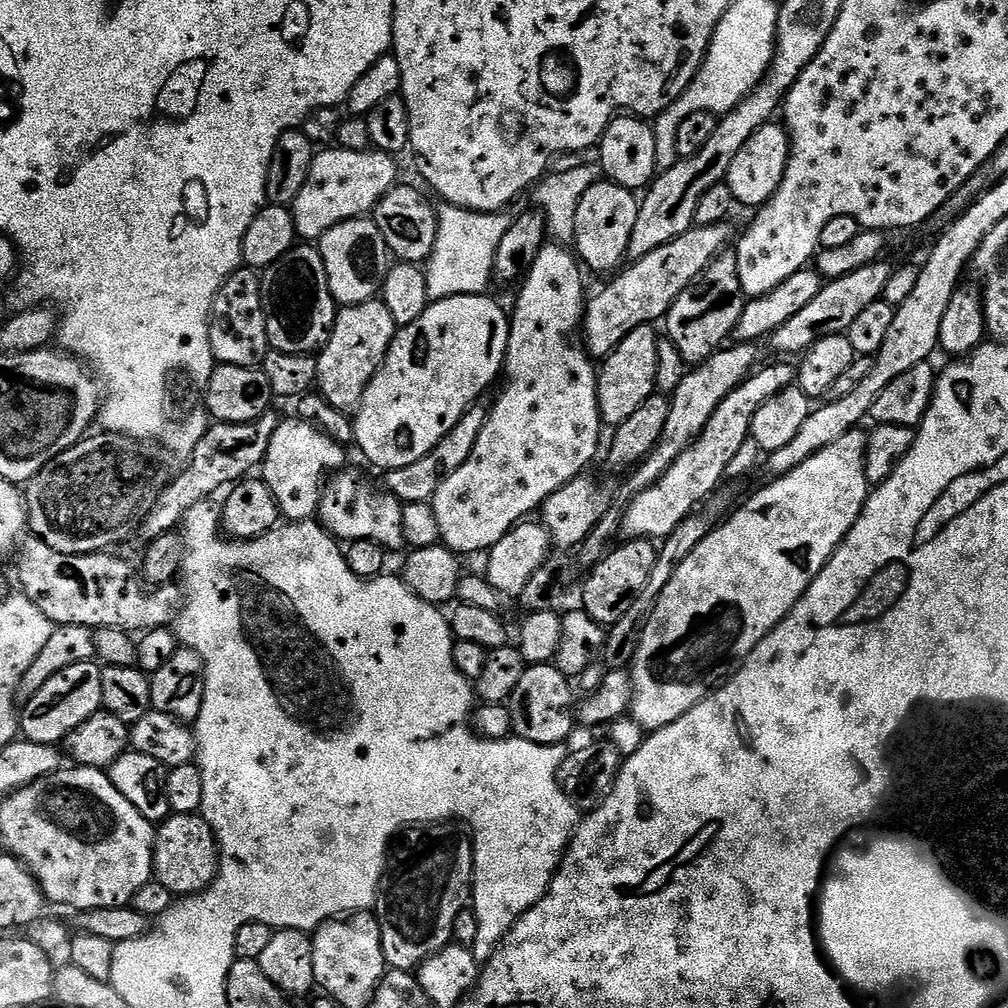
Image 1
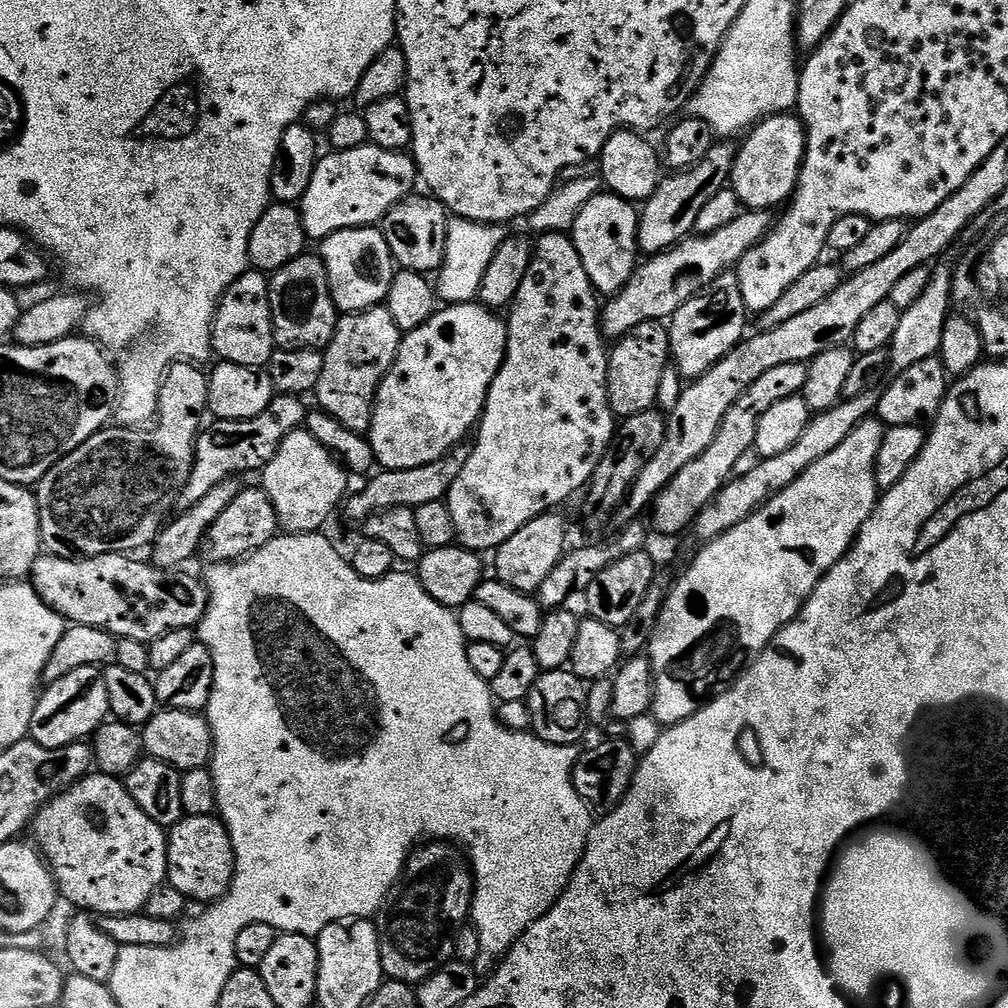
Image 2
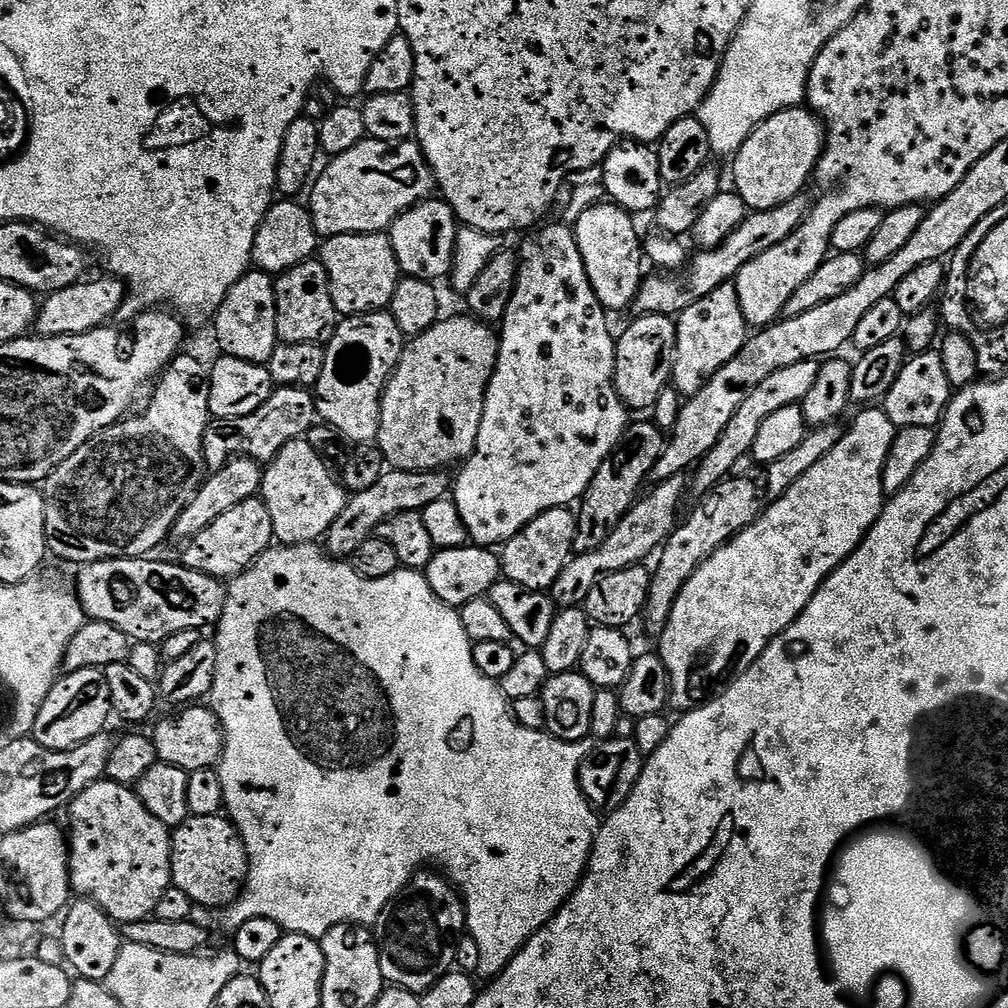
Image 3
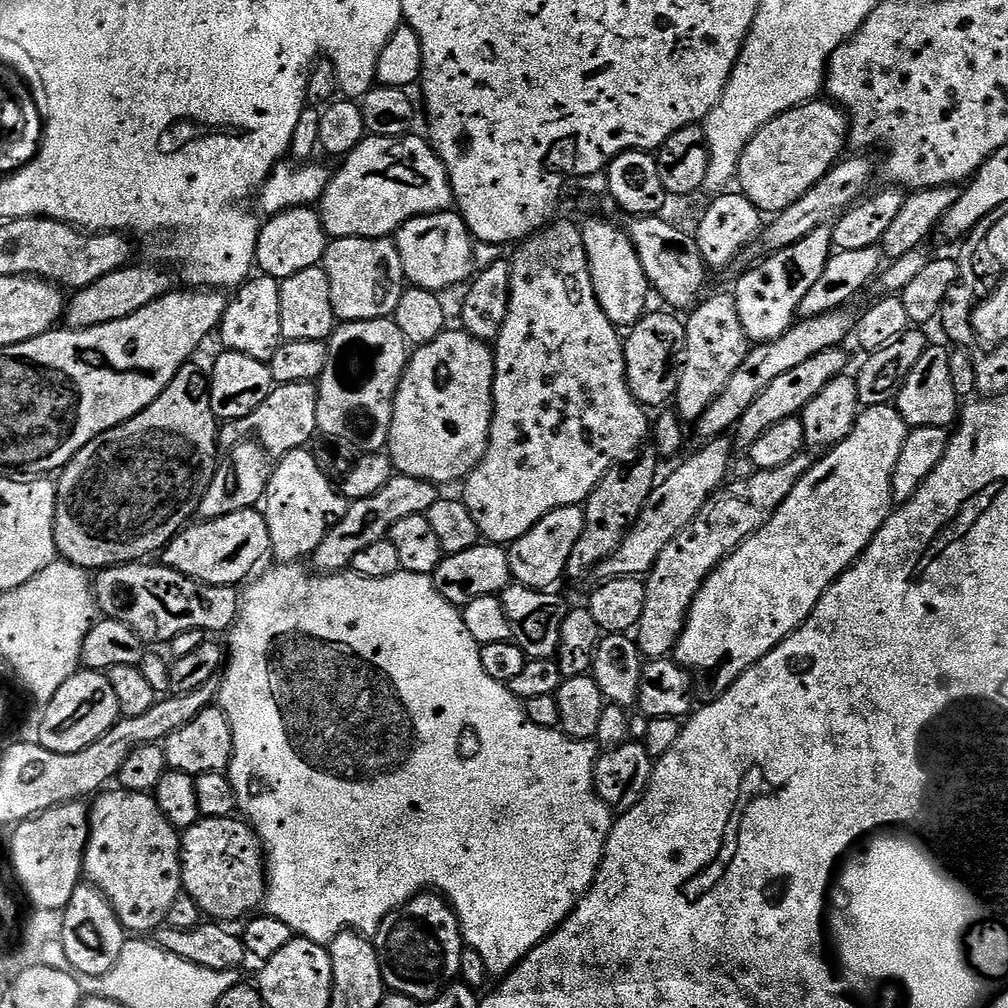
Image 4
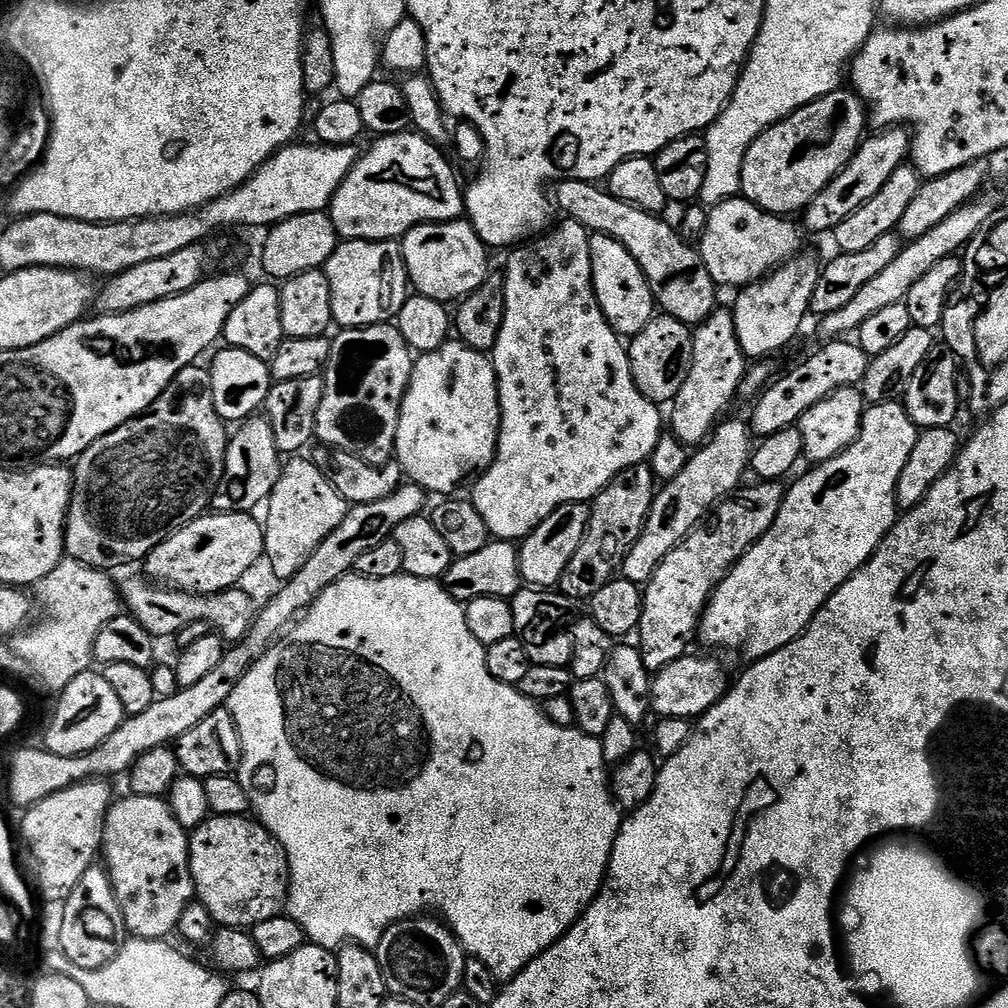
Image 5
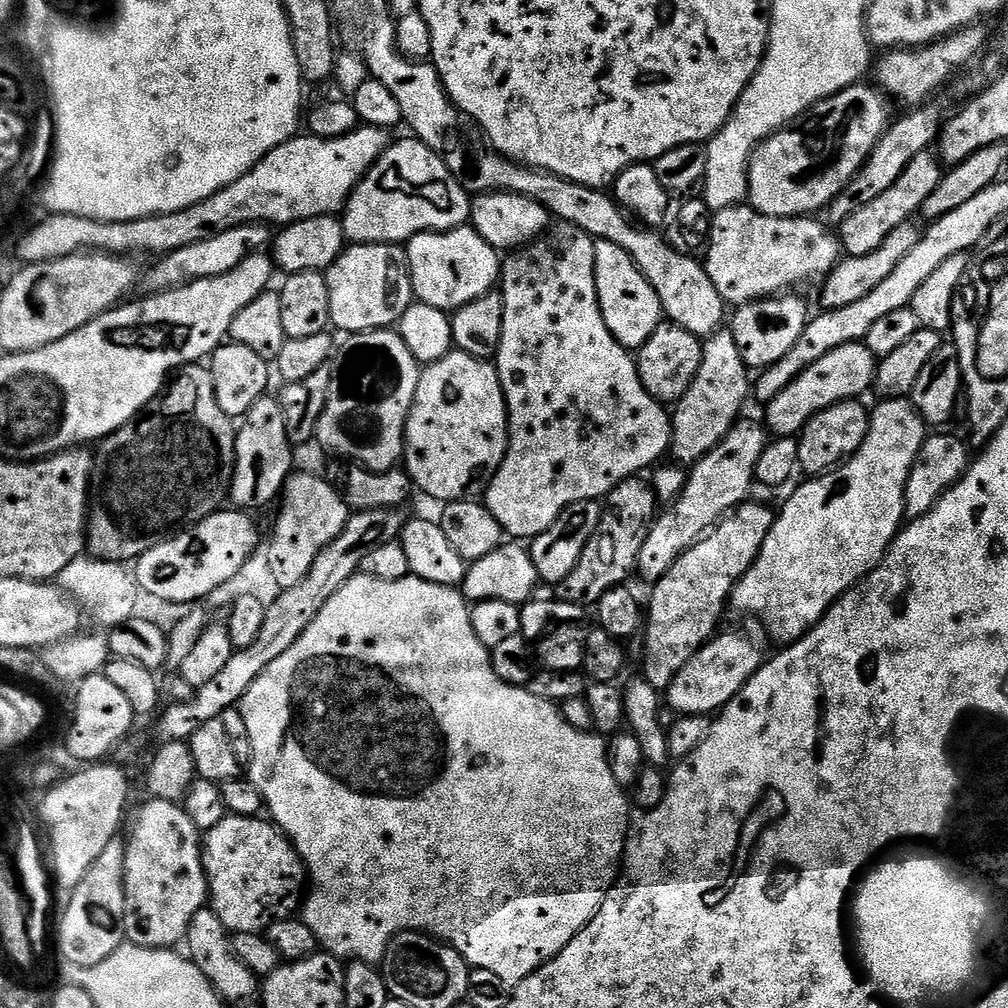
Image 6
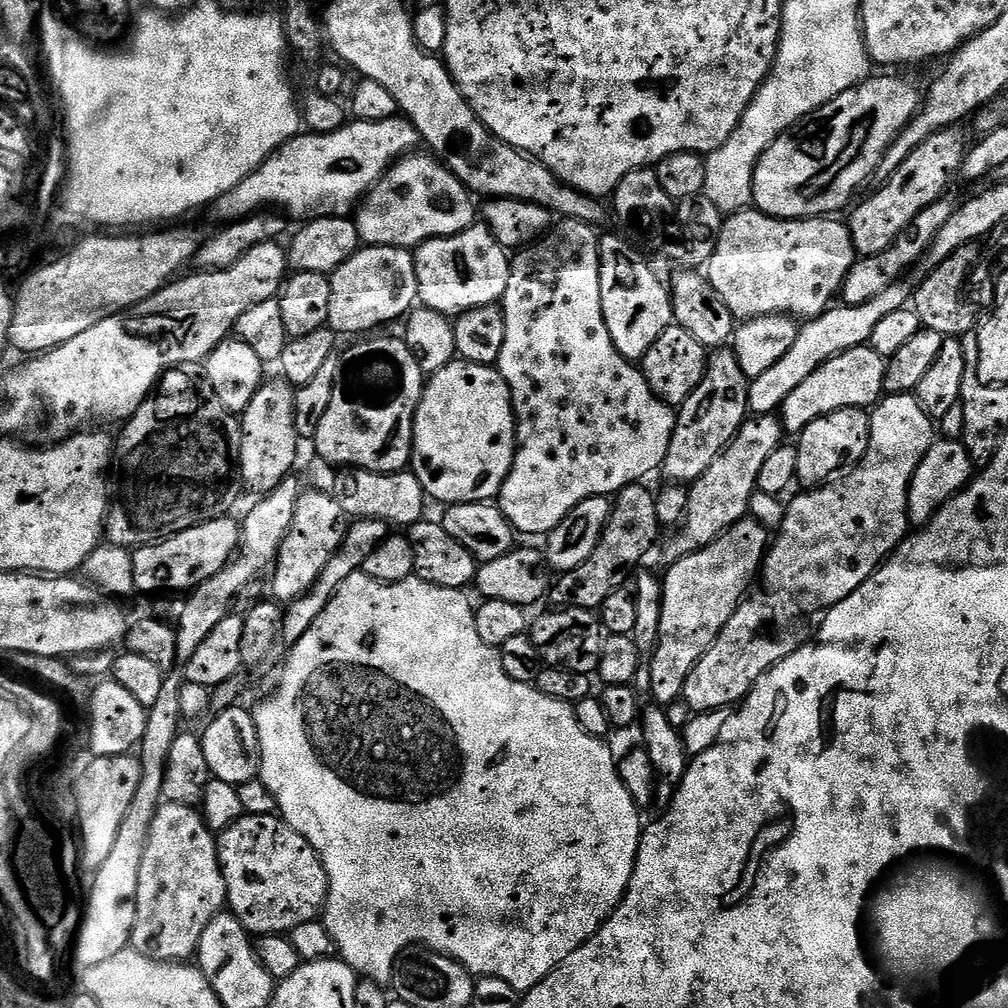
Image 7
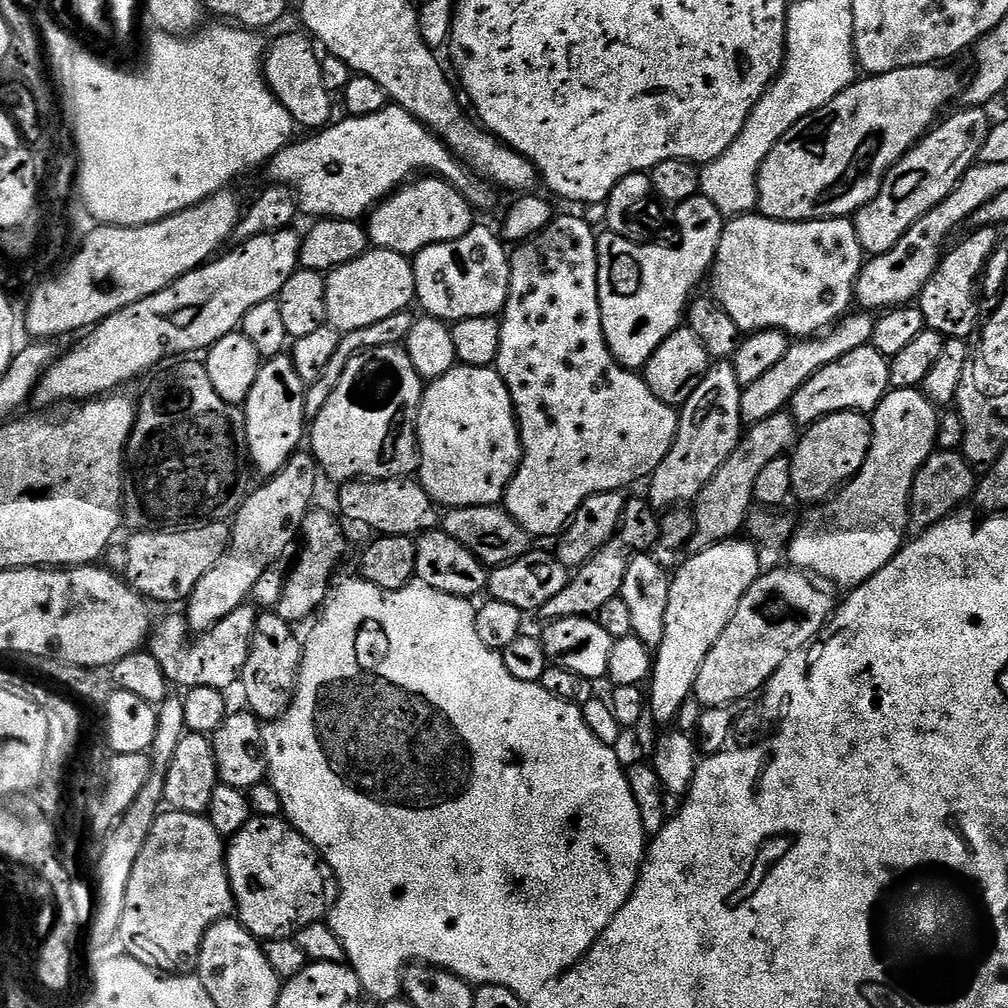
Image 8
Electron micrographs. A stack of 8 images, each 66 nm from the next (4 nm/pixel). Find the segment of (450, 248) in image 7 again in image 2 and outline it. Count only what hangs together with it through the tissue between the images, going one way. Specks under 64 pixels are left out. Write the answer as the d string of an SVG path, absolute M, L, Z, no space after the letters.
M413 194L399 200L382 221L382 231L392 251L392 259L409 272L435 273L446 254L446 230L450 213L444 203L431 195Z

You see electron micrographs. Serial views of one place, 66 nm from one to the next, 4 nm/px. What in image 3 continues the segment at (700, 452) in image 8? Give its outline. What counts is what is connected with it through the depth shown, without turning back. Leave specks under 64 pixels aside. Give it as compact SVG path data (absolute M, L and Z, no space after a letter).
M729 282L718 286L718 290L713 290L711 294L706 294L706 298L698 298L686 310L680 313L676 320L676 329L678 330L678 350L676 351L676 361L672 371L671 387L680 393L681 397L687 398L698 394L702 386L742 346L747 342L750 335L750 325L742 314L742 306L738 302L738 290L735 283Z

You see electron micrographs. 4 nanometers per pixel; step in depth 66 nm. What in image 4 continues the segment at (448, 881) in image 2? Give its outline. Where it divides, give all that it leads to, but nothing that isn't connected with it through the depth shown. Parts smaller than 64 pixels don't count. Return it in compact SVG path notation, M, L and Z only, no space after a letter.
M432 890L421 892L399 911L391 912L374 933L374 943L385 989L398 996L409 996L420 1006L438 998L438 994L459 977L466 947L456 911Z

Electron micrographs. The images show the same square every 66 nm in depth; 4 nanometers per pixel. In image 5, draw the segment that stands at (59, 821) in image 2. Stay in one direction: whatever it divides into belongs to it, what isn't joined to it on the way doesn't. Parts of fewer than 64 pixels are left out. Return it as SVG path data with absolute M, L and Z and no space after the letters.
M131 794L125 796L125 800L117 799L108 810L104 823L102 864L112 879L125 929L138 940L164 940L171 932L175 933L179 929L182 910L186 910L186 906L193 903L196 894L188 865L190 832L182 827L178 818L174 818L167 799Z

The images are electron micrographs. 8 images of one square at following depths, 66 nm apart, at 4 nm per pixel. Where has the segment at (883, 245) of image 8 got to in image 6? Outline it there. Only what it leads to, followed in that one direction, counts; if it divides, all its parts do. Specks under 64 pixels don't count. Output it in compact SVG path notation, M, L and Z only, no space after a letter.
M931 151L918 154L918 158L914 158L914 162L902 170L898 182L894 182L890 190L874 198L874 202L862 206L862 210L854 210L854 214L850 214L838 225L838 239L843 255L865 256L870 254L870 250L878 250L878 246L886 242L886 234L890 234L890 230L898 230L902 222L912 220L915 212L917 215L923 209L926 198L930 198L930 194L934 194L939 186L941 175L941 161Z

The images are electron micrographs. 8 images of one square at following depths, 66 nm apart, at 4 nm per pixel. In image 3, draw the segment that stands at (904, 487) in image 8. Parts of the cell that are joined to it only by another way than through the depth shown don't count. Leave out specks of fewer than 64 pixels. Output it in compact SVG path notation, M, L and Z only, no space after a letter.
M868 406L860 410L860 413L853 418L852 425L841 435L838 446L834 446L834 450L830 450L830 454L826 454L822 462L817 462L813 468L806 470L806 474L802 474L802 478L798 478L798 482L794 482L794 486L790 486L790 490L786 490L786 494L778 498L778 502L774 502L753 524L743 528L733 540L726 542L710 558L706 558L706 562L702 562L698 570L694 570L686 586L682 586L674 604L674 610L670 612L668 625L658 638L660 640L658 655L666 666L672 683L670 700L673 705L677 704L680 710L691 710L708 703L715 696L721 696L725 688L755 662L762 654L762 650L766 650L768 643L796 621L802 614L802 610L806 610L810 598L814 598L814 594L820 589L820 584L824 579L863 542L864 535L872 529L886 503L886 493L882 486L882 470L886 466L886 454L890 454L890 446L894 442L897 431L894 422L886 418L883 407Z

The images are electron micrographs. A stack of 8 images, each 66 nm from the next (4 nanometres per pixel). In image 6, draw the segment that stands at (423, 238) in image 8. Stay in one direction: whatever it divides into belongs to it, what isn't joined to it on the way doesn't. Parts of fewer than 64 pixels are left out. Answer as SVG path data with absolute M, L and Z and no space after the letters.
M407 138L408 140L400 140L389 143L388 148L374 162L372 169L360 179L358 186L350 194L348 203L344 205L342 213L342 223L344 225L344 239L352 244L398 244L403 245L405 242L412 240L418 234L423 232L448 232L452 228L463 228L469 223L472 215L472 200L467 190L456 181L454 174L450 174L450 170L446 166L446 162L442 162L442 158L438 158L438 154L434 154L434 150L430 150L430 146L426 146L421 140L415 138Z

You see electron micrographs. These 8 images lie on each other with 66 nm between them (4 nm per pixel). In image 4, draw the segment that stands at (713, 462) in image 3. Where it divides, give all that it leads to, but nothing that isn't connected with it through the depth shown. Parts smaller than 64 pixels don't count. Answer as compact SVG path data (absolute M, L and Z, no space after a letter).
M843 347L822 350L822 354L814 354L806 362L802 362L802 366L794 366L794 370L774 378L774 382L770 382L770 386L766 386L766 390L762 390L762 394L758 394L754 402L750 402L746 414L742 414L742 418L737 422L734 429L735 447L751 450L754 442L758 442L758 438L762 438L762 434L766 434L770 426L778 426L778 422L786 418L799 416L806 402L815 398L825 388L826 382L834 382L834 378L845 375L847 368L844 367L848 364L848 356L844 351Z

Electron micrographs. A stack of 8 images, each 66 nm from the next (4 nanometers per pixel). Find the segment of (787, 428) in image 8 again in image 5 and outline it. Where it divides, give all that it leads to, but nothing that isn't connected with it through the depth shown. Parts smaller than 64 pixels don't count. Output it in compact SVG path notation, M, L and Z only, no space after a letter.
M727 420L717 424L707 443L689 455L682 474L667 481L657 491L646 526L624 563L623 579L641 586L648 584L662 558L666 558L666 554L677 548L695 528L701 527L702 521L721 500L741 487L744 471L749 468L752 459L754 433L745 421L743 424L740 420Z

